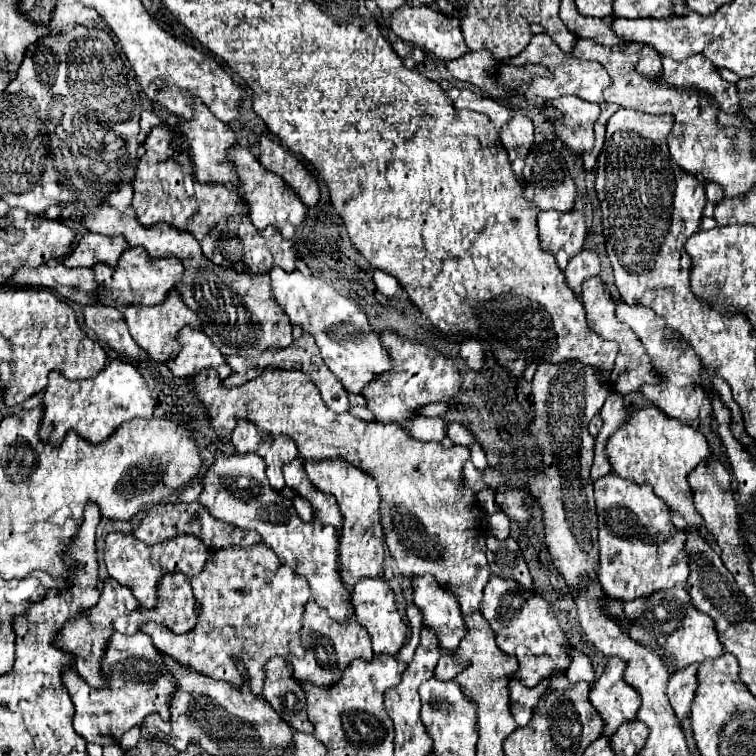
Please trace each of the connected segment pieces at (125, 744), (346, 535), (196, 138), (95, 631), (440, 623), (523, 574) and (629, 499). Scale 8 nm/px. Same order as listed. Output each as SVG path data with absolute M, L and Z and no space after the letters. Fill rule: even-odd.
M135 726L128 732L124 733L119 742L120 745L124 748L124 750L128 751L134 746L136 746L141 736L140 732L141 732L140 727Z
M304 458L304 470L312 484L330 492L336 498L336 504L342 512L342 538L340 538L340 574L348 586L354 586L362 578L380 576L384 562L384 538L380 526L380 492L376 480L352 466L344 458L328 460L310 460Z
M194 100L194 118L190 122L184 122L180 130L188 136L190 152L192 152L192 166L194 176L200 184L222 184L222 186L238 186L238 172L228 158L228 150L236 146L236 136L230 130L228 124L220 122L200 100Z
M112 580L112 582L104 584L102 598L94 608L90 608L88 612L84 612L76 620L70 620L62 628L56 644L58 644L58 648L62 648L62 650L76 656L76 662L74 662L76 672L82 674L90 686L94 686L94 688L106 686L106 676L102 676L102 664L100 664L102 660L100 658L102 658L102 652L106 652L106 640L110 640L110 636L114 634L112 622L118 616L126 616L126 614L130 614L134 610L140 610L140 604L138 604L138 600L134 600L134 594L130 594L130 590L126 586Z
M418 576L412 580L414 604L424 614L424 626L430 628L444 650L454 652L466 636L466 626L458 608L458 600L440 588L434 576Z
M488 536L488 540L486 540L486 556L488 556L488 564L500 564L500 572L498 572L500 576L514 578L524 588L534 590L528 566L524 562L522 554L520 554L518 542L512 536L508 536L504 542L500 542L494 536Z
M612 472L594 482L598 506L598 578L604 592L618 600L646 598L676 584L686 584L690 568L686 556L686 534L678 532L662 498L648 484L636 484Z

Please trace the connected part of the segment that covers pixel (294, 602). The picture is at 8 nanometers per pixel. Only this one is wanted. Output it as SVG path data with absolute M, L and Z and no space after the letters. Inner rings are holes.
M266 544L248 548L232 546L214 552L214 558L204 570L192 578L192 590L200 602L200 614L198 624L190 632L176 636L166 626L154 622L140 628L144 634L150 634L156 648L174 662L232 686L244 684L238 670L238 664L242 664L248 672L250 692L262 696L264 666L272 656L280 656L286 662L294 656L304 656L300 628L304 606L312 600L310 586L300 576L294 576Z

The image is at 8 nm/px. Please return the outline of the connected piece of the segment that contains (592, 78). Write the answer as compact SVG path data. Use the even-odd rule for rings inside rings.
M536 34L528 48L522 50L518 56L514 56L512 60L506 60L504 64L514 64L514 66L524 66L524 64L538 64L538 66L546 66L554 78L534 78L528 84L522 84L520 90L526 94L526 98L534 98L534 96L542 96L546 100L554 100L558 96L568 96L574 94L578 98L584 98L588 102L596 102L602 104L604 102L604 90L610 86L610 76L604 72L602 64L598 62L590 62L590 60L578 60L570 54L564 54L550 36L546 34Z

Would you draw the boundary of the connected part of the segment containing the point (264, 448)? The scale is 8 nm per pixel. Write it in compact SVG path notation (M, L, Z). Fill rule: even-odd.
M240 420L232 432L232 444L238 454L254 452L266 460L266 474L274 490L280 492L286 486L282 466L298 456L298 448L294 440L290 440L290 436L270 436L270 432L254 428L254 424L250 424L248 420Z

